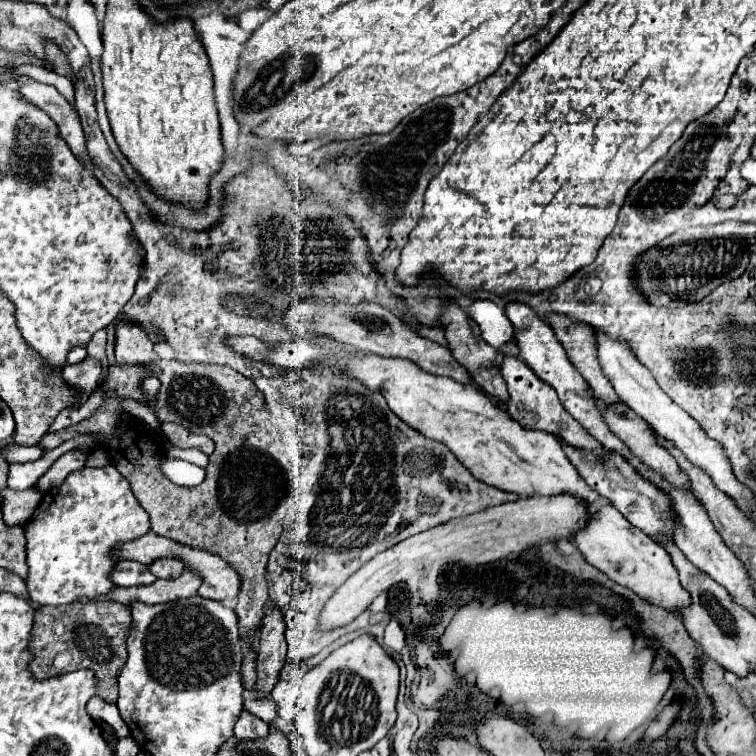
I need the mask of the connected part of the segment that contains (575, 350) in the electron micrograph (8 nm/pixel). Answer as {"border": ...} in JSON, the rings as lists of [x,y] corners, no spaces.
{"border":[[[548,315],[548,325],[554,329],[558,341],[562,343],[568,359],[572,365],[580,371],[580,375],[586,379],[588,387],[592,389],[594,397],[604,403],[606,407],[622,403],[622,399],[616,395],[612,383],[604,377],[600,363],[596,359],[596,337],[594,331],[588,325],[576,325],[564,315]]]}

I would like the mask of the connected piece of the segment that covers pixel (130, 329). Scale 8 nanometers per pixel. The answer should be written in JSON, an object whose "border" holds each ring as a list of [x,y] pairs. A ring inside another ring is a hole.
{"border":[[[122,319],[116,325],[114,353],[118,365],[132,365],[132,363],[146,363],[146,361],[150,363],[158,359],[154,353],[154,343],[150,341],[148,333],[140,325],[128,319]]]}

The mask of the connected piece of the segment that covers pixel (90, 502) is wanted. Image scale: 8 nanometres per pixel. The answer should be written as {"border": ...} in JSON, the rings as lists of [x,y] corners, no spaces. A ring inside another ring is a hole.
{"border":[[[106,465],[100,469],[80,469],[70,473],[62,485],[50,489],[32,517],[24,525],[24,537],[26,537],[26,565],[28,565],[28,593],[32,601],[38,601],[40,605],[60,605],[60,603],[72,603],[78,601],[78,597],[98,597],[108,593],[110,589],[116,589],[112,581],[108,581],[108,575],[112,573],[112,567],[118,561],[112,561],[110,551],[120,541],[130,541],[134,537],[142,537],[150,531],[150,519],[148,513],[144,513],[142,505],[136,501],[134,493],[130,491],[128,481],[116,471],[116,467]]]}

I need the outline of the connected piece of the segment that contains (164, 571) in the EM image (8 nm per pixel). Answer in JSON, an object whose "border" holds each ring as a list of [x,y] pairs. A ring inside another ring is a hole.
{"border":[[[160,559],[160,561],[156,561],[156,563],[150,565],[150,571],[158,579],[176,579],[184,571],[184,565],[178,559],[166,559],[166,561]]]}

